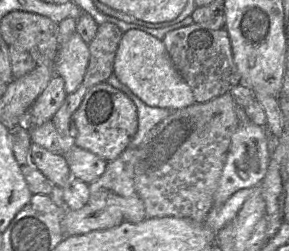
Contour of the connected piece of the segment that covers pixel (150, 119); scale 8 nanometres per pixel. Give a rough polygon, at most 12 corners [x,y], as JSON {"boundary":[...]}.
{"boundary":[[113,74],[106,83],[136,105],[138,130],[128,146],[138,148],[151,129],[175,112],[146,105]]}

